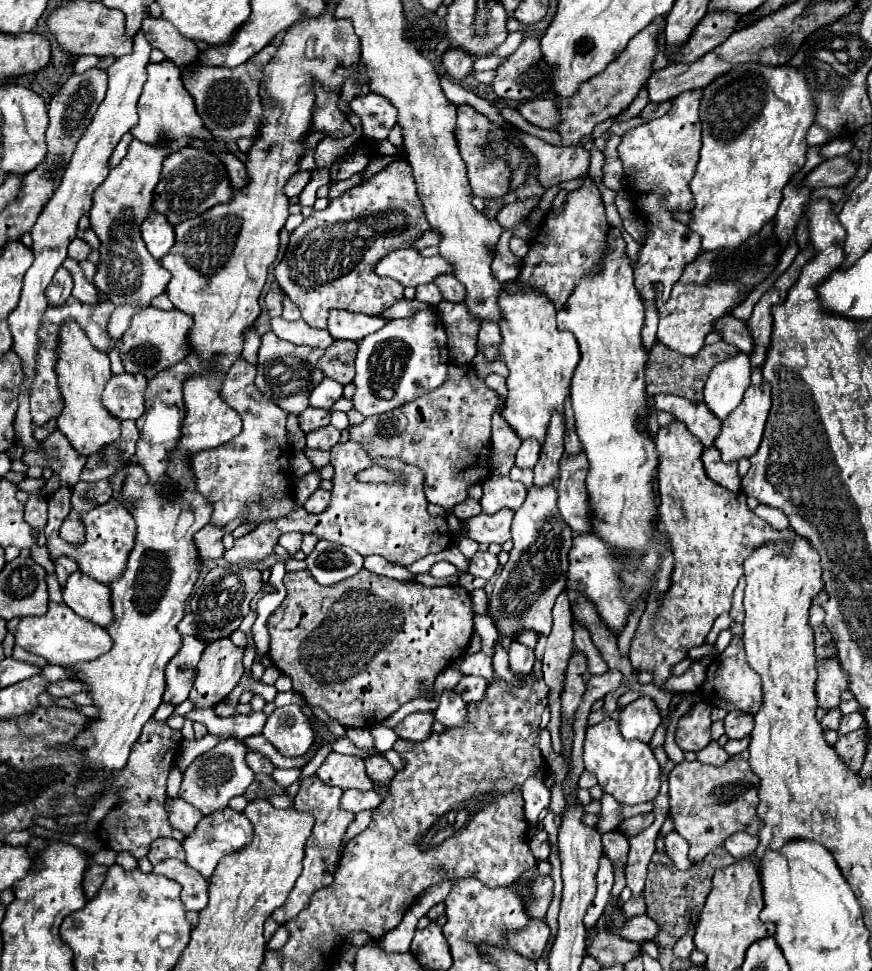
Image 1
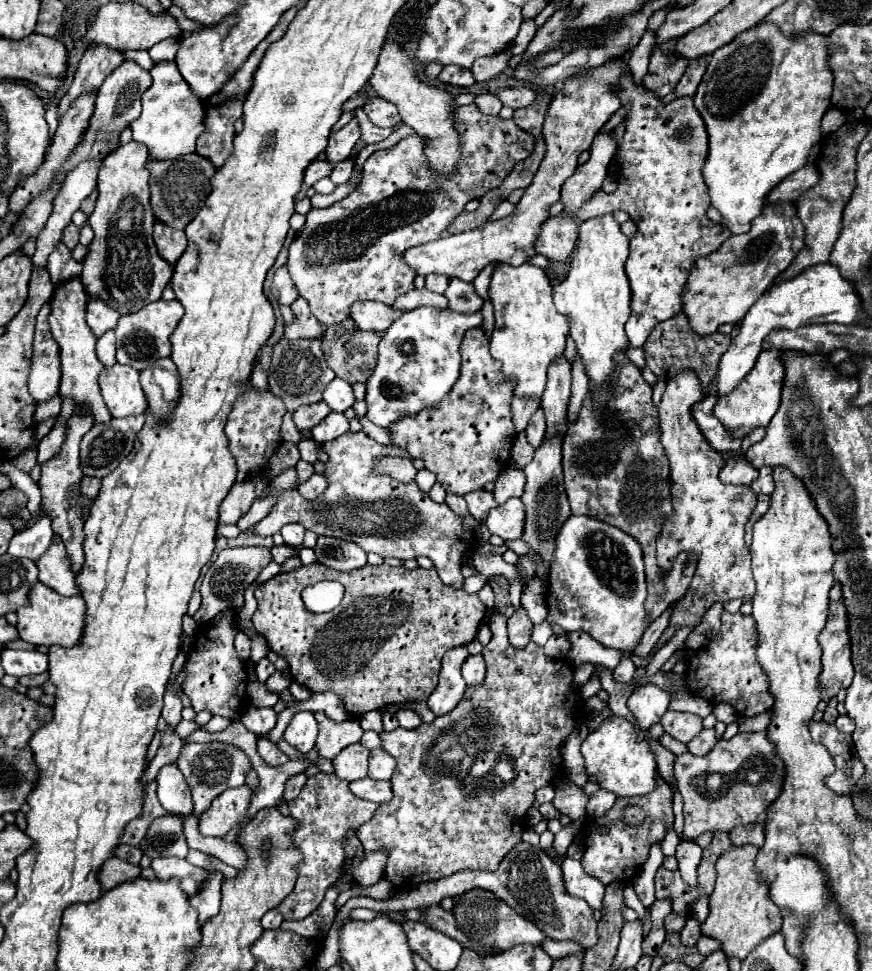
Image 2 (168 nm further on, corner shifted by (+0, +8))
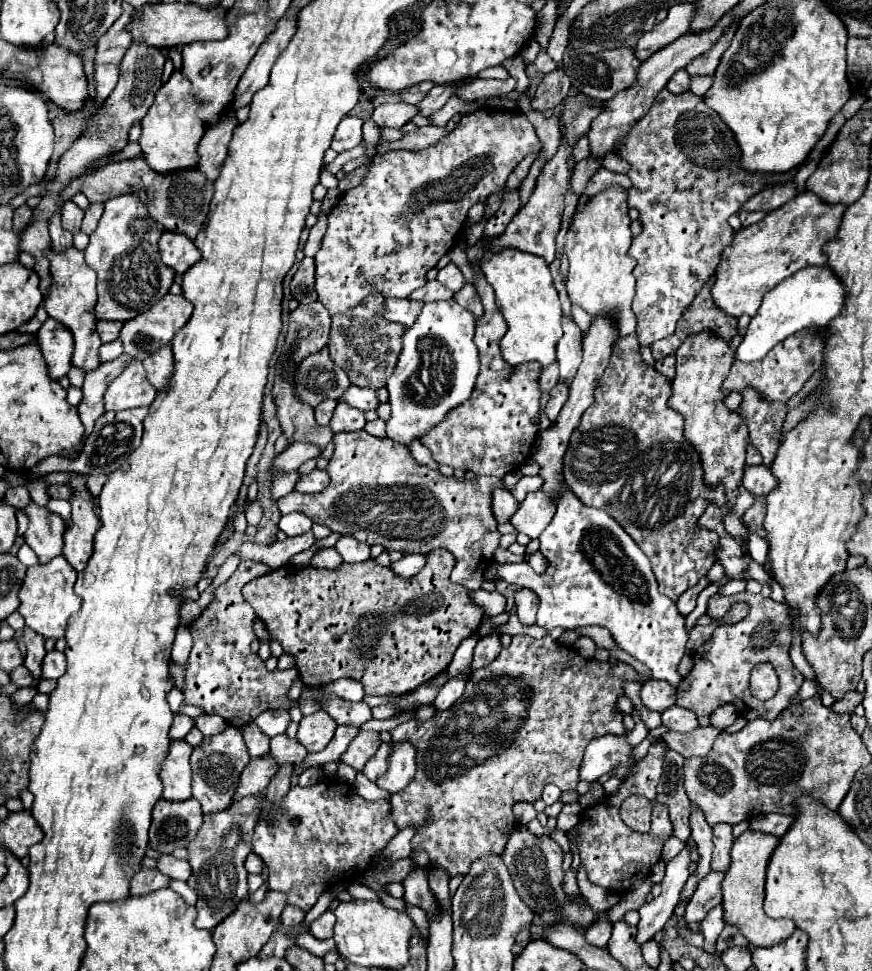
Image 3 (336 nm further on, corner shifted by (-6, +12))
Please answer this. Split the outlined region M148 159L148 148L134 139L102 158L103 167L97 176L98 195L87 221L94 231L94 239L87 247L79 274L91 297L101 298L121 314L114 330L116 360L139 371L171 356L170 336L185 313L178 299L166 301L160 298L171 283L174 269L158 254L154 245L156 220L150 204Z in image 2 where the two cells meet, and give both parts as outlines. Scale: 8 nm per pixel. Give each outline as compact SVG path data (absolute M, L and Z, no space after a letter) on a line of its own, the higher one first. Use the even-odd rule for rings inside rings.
M134 139L102 158L103 167L97 176L98 195L87 221L94 231L94 239L81 261L79 277L91 297L101 298L121 316L160 300L174 273L173 265L158 254L154 245L156 220L150 204L148 159L148 148Z
M160 299L146 304L137 312L121 316L114 330L117 362L141 371L154 366L158 360L171 356L170 336L184 313L178 299L170 301Z

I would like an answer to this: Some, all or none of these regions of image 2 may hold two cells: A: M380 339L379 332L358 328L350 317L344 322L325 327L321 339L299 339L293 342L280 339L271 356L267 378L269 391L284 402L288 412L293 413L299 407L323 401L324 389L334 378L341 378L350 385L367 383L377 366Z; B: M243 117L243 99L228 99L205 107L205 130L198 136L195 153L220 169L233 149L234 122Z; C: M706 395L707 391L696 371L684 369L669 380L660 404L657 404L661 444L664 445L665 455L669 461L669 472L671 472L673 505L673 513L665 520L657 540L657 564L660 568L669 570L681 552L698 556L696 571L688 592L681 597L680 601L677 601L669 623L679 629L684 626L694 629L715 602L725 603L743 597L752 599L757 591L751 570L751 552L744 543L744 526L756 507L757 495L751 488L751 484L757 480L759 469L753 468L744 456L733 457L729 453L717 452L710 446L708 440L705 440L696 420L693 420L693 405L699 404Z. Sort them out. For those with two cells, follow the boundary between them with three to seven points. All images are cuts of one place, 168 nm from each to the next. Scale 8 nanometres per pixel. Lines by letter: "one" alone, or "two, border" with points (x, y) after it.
A: two, border (321, 339), (320, 349), (323, 359), (337, 376)
B: one
C: two, border (722, 454), (725, 464), (718, 473), (719, 478), (724, 483), (741, 483), (750, 487)

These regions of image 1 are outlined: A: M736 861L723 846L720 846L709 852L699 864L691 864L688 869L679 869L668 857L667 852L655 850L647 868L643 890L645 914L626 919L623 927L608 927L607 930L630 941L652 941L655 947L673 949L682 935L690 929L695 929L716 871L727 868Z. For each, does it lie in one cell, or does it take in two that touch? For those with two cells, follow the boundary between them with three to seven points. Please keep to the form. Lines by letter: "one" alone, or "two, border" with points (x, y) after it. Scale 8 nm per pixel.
A: two, border (644, 914), (657, 926), (657, 931), (652, 940)

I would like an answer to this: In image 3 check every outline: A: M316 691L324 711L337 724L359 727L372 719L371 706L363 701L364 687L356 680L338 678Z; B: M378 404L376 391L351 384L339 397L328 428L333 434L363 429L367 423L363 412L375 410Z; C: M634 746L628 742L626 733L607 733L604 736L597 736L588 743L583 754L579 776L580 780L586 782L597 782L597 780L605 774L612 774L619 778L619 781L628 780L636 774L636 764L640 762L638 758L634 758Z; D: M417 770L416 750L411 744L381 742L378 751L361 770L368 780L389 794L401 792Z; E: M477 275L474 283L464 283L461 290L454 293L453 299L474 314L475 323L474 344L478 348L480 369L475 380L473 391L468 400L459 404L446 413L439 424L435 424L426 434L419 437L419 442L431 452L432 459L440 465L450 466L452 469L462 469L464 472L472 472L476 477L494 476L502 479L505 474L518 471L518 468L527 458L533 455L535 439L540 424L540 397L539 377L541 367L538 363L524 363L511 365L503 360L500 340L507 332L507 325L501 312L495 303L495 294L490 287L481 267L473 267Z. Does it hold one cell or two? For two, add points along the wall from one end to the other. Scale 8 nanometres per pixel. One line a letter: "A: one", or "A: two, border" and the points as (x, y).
A: two, border (321, 689), (326, 696), (333, 695), (348, 701), (362, 701)
B: two, border (339, 401), (356, 407), (362, 413)
C: one
D: two, border (392, 744), (387, 769), (376, 782)
E: two, border (474, 283), (473, 286), (482, 304), (482, 314), (477, 318)

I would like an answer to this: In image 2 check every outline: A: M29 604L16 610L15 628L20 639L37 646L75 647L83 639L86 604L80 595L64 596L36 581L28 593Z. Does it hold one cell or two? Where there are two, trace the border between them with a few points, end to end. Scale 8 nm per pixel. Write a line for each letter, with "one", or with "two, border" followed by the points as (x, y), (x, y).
A: one

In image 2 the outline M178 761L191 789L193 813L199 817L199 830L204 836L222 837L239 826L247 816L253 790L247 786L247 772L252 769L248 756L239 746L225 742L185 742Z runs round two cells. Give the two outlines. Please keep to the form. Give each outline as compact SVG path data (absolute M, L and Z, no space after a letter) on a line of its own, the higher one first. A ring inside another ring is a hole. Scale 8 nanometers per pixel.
M185 742L181 752L175 764L178 765L191 789L193 813L197 817L206 812L213 800L225 790L244 785L247 772L252 769L248 756L240 747L225 742Z
M245 783L225 790L199 816L199 830L204 836L222 837L239 826L247 816L253 790Z

